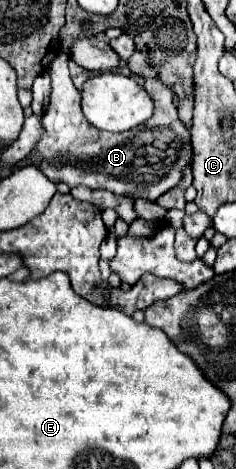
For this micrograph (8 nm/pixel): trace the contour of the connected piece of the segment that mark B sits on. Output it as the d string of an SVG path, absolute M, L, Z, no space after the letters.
M57 54L57 60L53 60L47 70L51 76L51 102L41 118L45 134L29 154L43 156L43 162L37 166L45 172L45 176L51 182L61 180L71 188L79 184L87 188L105 188L133 200L157 200L169 188L177 186L183 178L183 168L191 164L193 148L189 130L177 116L171 90L159 80L147 80L145 88L155 104L155 114L129 132L101 132L89 126L81 112L81 94L69 78L67 62L67 54Z

